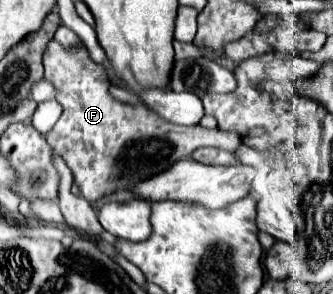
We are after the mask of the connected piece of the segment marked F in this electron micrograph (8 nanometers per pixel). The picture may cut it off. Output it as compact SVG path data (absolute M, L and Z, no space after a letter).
M51 40L43 54L43 66L45 80L55 86L55 100L63 106L59 122L45 138L63 156L75 176L75 184L91 204L115 190L125 190L129 184L167 170L177 160L191 158L193 150L201 146L235 152L243 144L237 132L209 130L201 124L171 124L145 104L125 104L111 98L109 76L101 64L91 60L83 42L65 48L57 40Z

